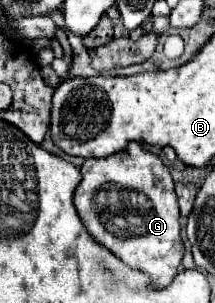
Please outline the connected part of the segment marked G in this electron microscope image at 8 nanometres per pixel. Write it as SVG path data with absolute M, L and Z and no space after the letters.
M129 143L127 149L121 153L103 159L83 161L81 173L83 181L75 191L75 207L91 235L99 243L109 247L127 265L149 273L155 287L165 287L167 283L171 283L171 279L179 273L185 249L181 241L181 215L177 195L173 189L173 179L169 169L161 163L161 159L143 149L141 143Z

